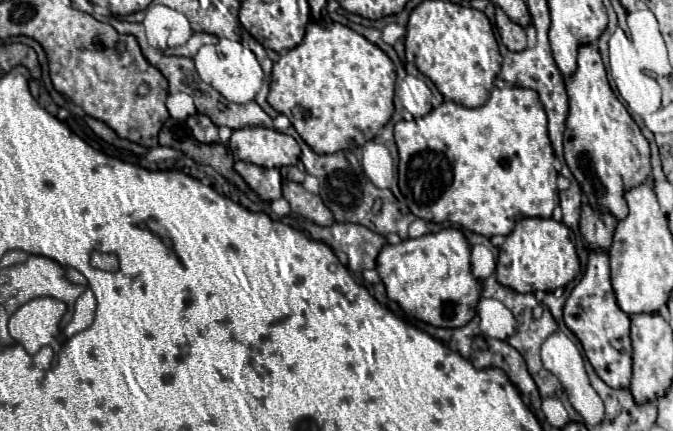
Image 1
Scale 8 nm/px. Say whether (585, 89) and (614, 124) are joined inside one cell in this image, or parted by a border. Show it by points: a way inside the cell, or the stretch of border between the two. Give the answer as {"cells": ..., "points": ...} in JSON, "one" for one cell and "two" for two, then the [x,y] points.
{"cells":"one","points":[[585,104],[605,138],[612,133]]}

